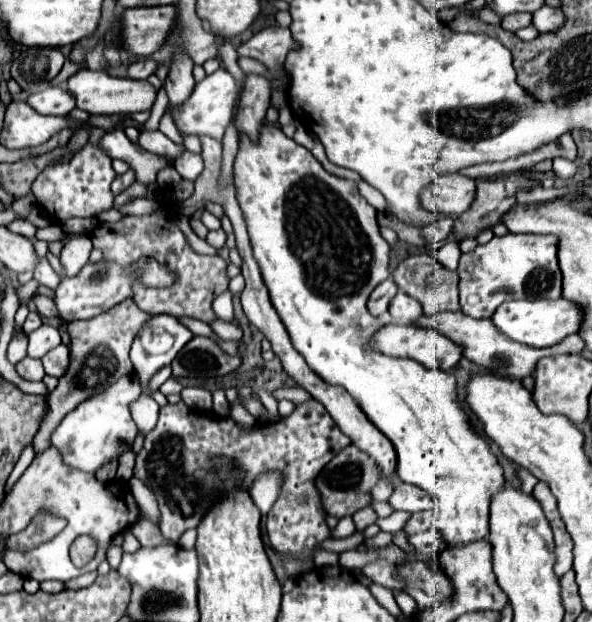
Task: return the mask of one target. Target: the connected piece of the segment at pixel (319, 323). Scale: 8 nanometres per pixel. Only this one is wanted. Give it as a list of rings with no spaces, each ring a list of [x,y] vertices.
[[[269,122],[263,124],[263,132],[259,132],[259,144],[239,140],[235,156],[235,194],[271,304],[285,324],[297,352],[305,356],[309,368],[325,382],[347,388],[369,420],[393,442],[399,478],[437,498],[435,528],[451,548],[487,538],[491,496],[503,488],[505,478],[489,442],[475,432],[459,402],[455,376],[443,370],[429,370],[419,362],[415,364],[415,360],[373,352],[367,344],[371,334],[383,326],[367,312],[367,298],[375,286],[389,276],[389,244],[379,232],[377,210],[359,194],[355,182],[329,174],[307,148],[287,138],[279,126]]]

